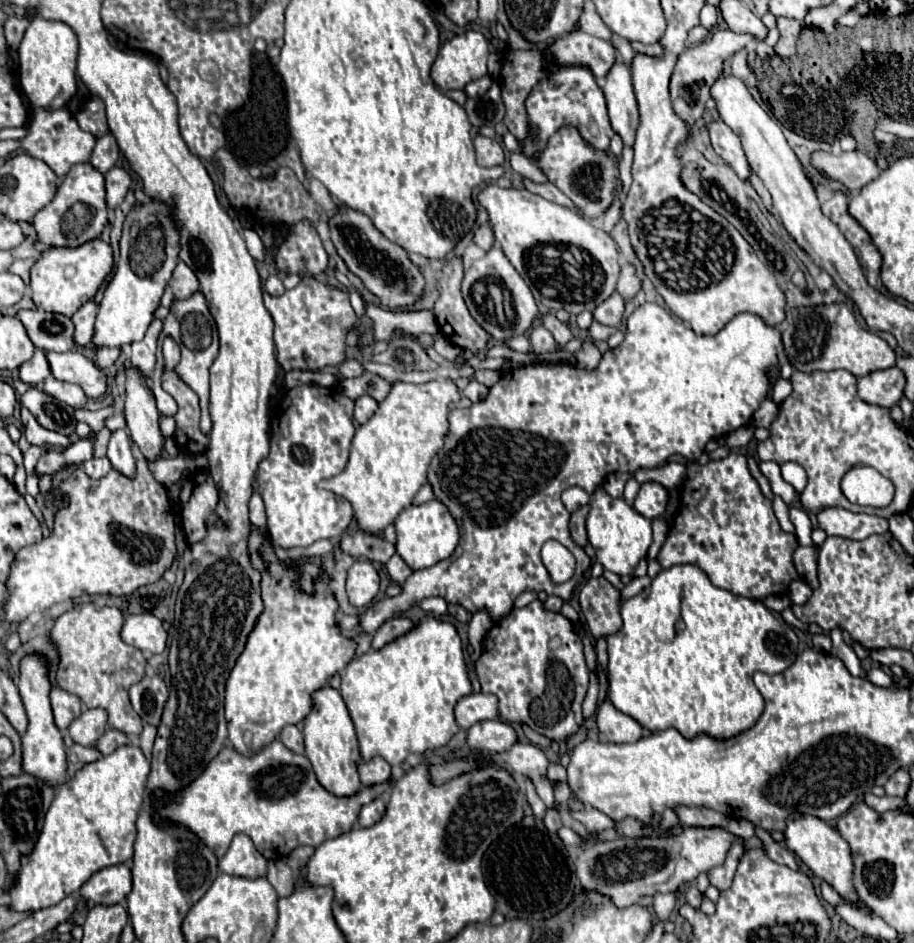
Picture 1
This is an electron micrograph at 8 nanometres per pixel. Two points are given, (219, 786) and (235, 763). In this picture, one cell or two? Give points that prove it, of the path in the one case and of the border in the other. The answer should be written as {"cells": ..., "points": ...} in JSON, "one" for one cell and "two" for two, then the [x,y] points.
{"cells":"one","points":[[227,773],[233,768]]}

